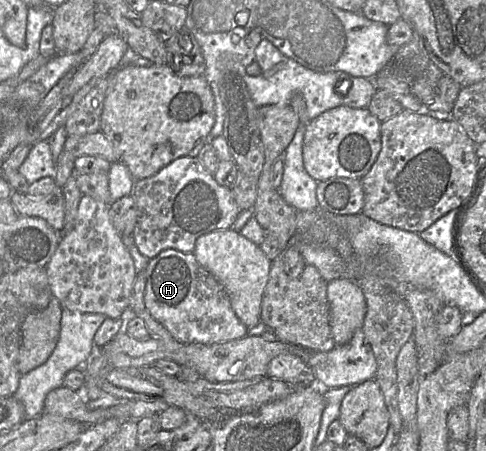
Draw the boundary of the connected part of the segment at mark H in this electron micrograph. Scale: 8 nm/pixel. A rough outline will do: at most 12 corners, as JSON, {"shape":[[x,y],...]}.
{"shape":[[194,253],[144,269],[145,308],[182,343],[240,339],[218,280]]}

